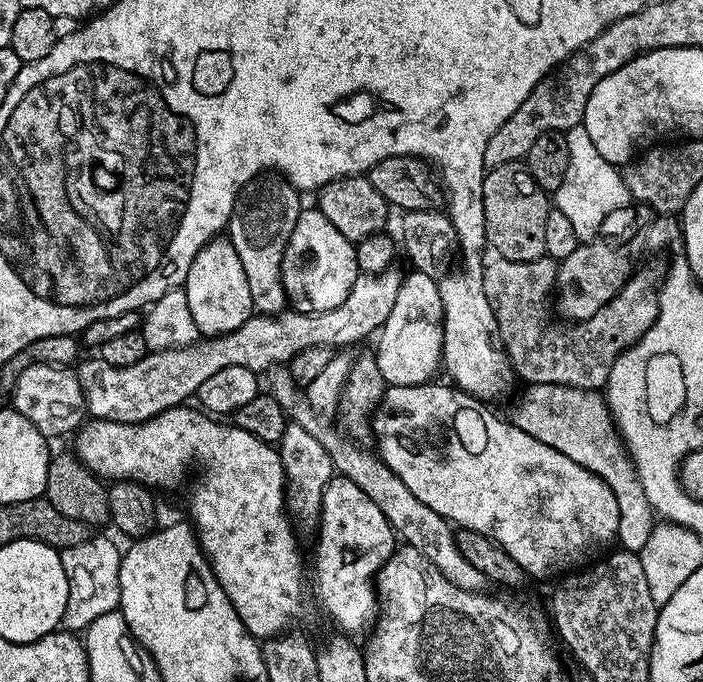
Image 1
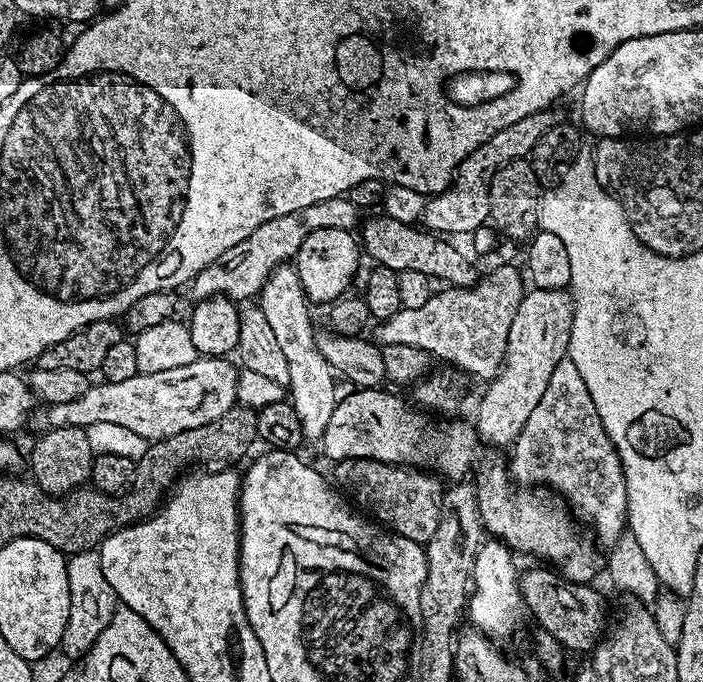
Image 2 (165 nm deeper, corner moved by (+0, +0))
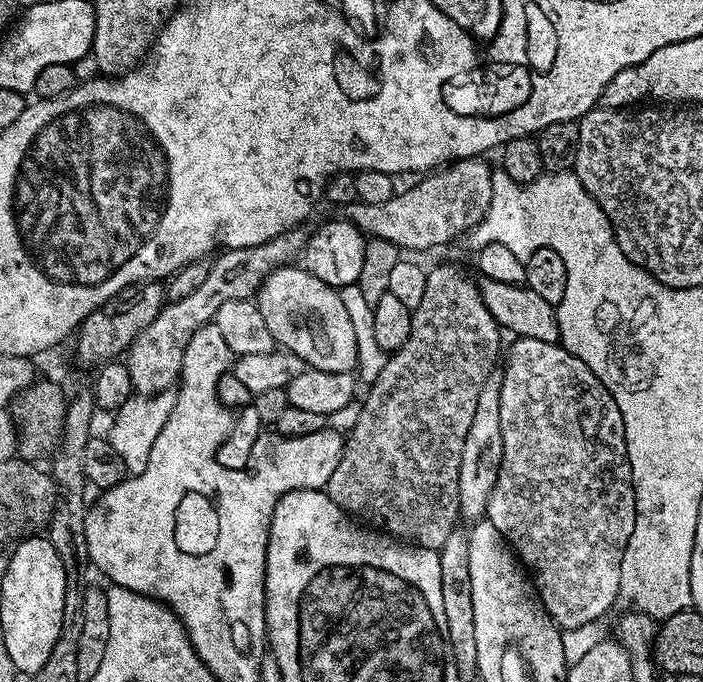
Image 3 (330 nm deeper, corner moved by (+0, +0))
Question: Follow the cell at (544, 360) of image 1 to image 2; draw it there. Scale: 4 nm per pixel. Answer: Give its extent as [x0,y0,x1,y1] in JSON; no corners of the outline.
[375,268,526,381]

